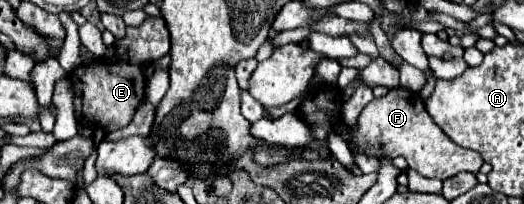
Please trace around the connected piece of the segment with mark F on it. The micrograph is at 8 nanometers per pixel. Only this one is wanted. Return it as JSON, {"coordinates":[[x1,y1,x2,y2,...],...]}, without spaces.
{"coordinates":[[403,87,391,89,385,97,373,99,359,115,357,125,349,127,349,149,361,149,367,157,375,159,395,159,403,155,409,163,409,169,417,171,423,177,437,177,441,181,471,171,477,173,483,165,483,159,477,151,459,147,453,139,445,135,441,127,427,115,423,99,419,93,407,91]]}

